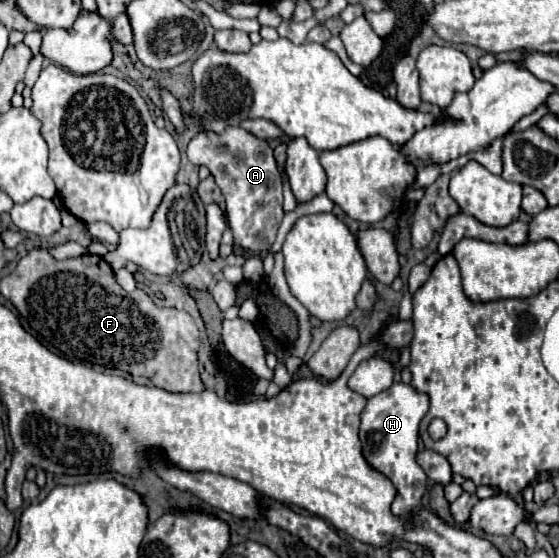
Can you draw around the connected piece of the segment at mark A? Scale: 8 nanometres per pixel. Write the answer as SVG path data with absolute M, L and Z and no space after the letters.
M229 126L223 134L201 132L187 146L187 156L193 164L207 166L215 176L215 182L227 200L229 228L233 232L235 244L259 256L267 254L283 220L281 172L269 144L245 132L243 128Z

